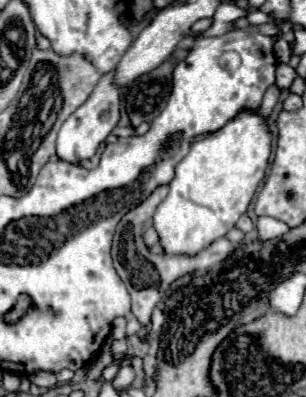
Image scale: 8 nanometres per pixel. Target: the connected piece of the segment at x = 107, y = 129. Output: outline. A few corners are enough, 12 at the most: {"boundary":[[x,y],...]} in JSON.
{"boundary":[[116,72],[62,124],[60,160],[78,164],[120,120]]}

